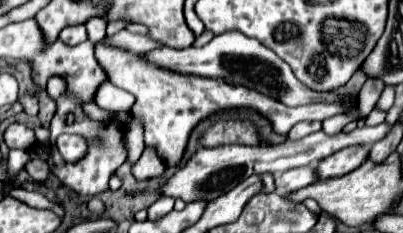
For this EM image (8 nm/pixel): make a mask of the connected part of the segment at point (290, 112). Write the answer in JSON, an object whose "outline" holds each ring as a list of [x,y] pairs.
{"outline":[[[101,40],[97,44],[95,56],[97,56],[99,64],[103,64],[103,68],[109,76],[109,82],[131,92],[137,98],[135,106],[131,108],[131,114],[143,120],[145,144],[155,146],[159,158],[169,166],[179,164],[179,160],[185,152],[185,144],[189,140],[189,134],[197,126],[197,122],[215,114],[221,108],[233,108],[233,106],[255,108],[271,120],[275,132],[279,132],[279,134],[287,134],[291,130],[291,126],[295,126],[301,120],[323,122],[323,120],[337,116],[337,114],[343,114],[351,108],[349,104],[343,104],[341,100],[339,102],[315,102],[315,104],[307,104],[307,106],[289,108],[289,106],[281,104],[279,100],[273,100],[271,96],[265,96],[265,94],[251,90],[251,88],[245,88],[245,86],[229,84],[223,78],[205,78],[205,76],[181,74],[181,72],[161,68],[157,64],[147,62],[143,54],[135,54],[129,50],[107,46],[105,40]]]}

